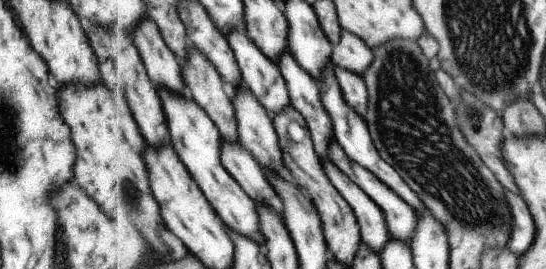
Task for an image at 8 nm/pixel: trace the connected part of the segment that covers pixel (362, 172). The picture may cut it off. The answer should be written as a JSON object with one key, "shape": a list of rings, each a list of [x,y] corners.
{"shape":[[[337,140],[330,146],[330,158],[383,209],[390,236],[410,244],[418,223],[416,210],[374,172],[353,160]]]}

